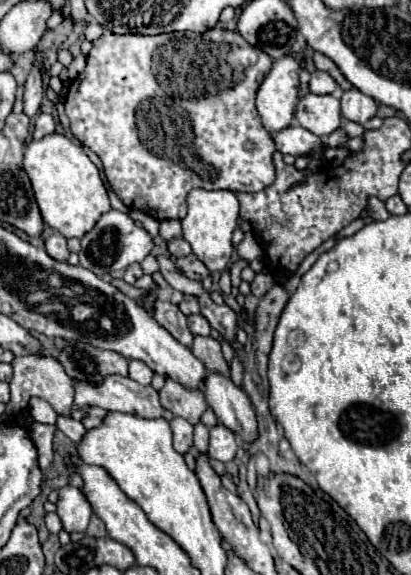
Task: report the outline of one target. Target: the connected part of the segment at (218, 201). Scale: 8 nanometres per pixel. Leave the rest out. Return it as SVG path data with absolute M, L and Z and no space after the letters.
M192 189L188 193L188 215L182 219L182 235L192 245L192 253L214 273L224 271L232 257L232 231L238 227L238 199L232 191Z

